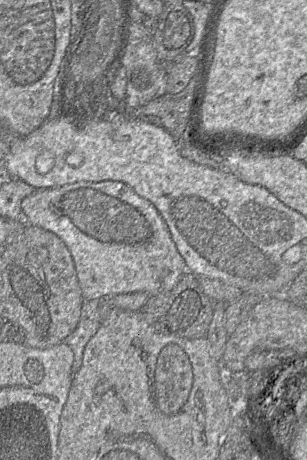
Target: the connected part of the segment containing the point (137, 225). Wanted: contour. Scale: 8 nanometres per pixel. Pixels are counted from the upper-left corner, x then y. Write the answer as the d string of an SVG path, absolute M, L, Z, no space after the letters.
M78 182L38 189L23 199L21 210L27 224L50 231L65 243L72 256L85 301L107 300L133 293L168 293L190 272L154 205L122 182Z

